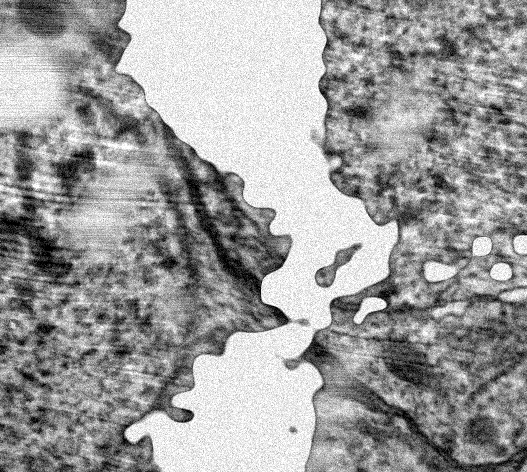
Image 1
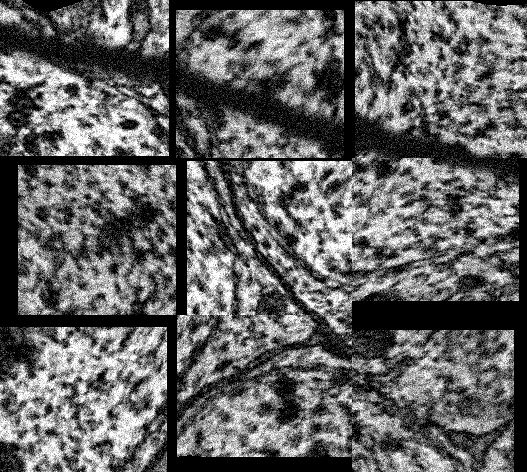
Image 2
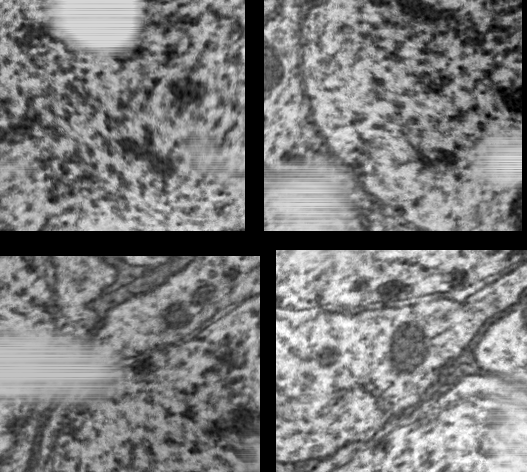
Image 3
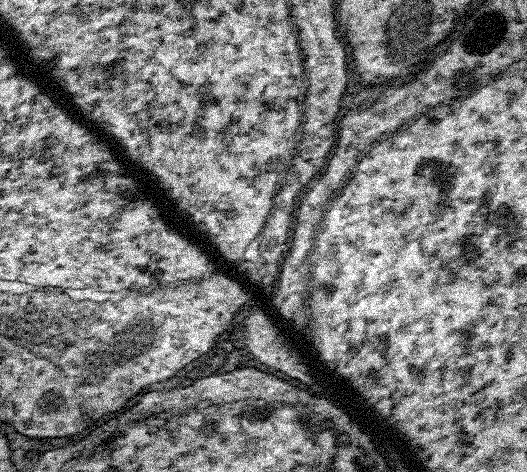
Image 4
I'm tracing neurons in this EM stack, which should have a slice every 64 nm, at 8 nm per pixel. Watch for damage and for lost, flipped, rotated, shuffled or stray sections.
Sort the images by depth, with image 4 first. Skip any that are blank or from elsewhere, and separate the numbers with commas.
4, 1, 2, 3

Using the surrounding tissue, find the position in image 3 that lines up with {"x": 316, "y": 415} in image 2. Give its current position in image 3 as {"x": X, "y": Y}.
{"x": 458, "y": 459}

